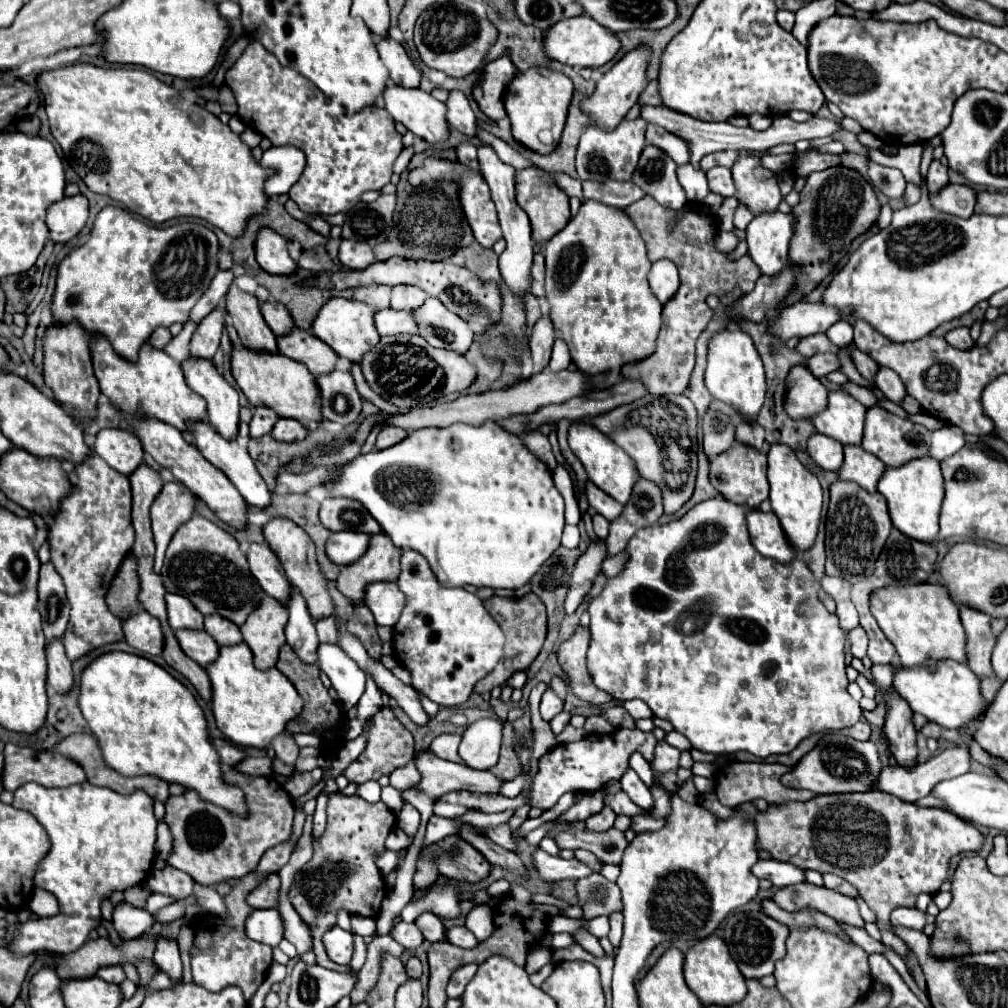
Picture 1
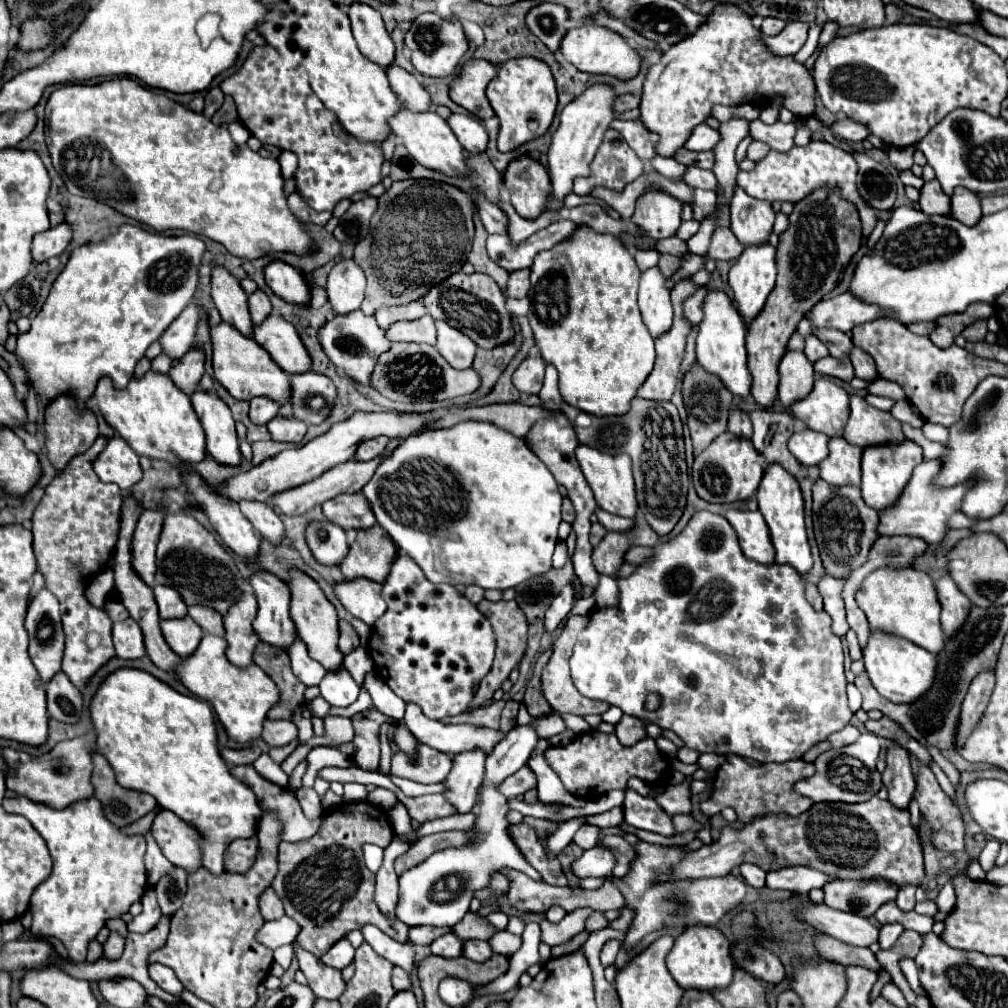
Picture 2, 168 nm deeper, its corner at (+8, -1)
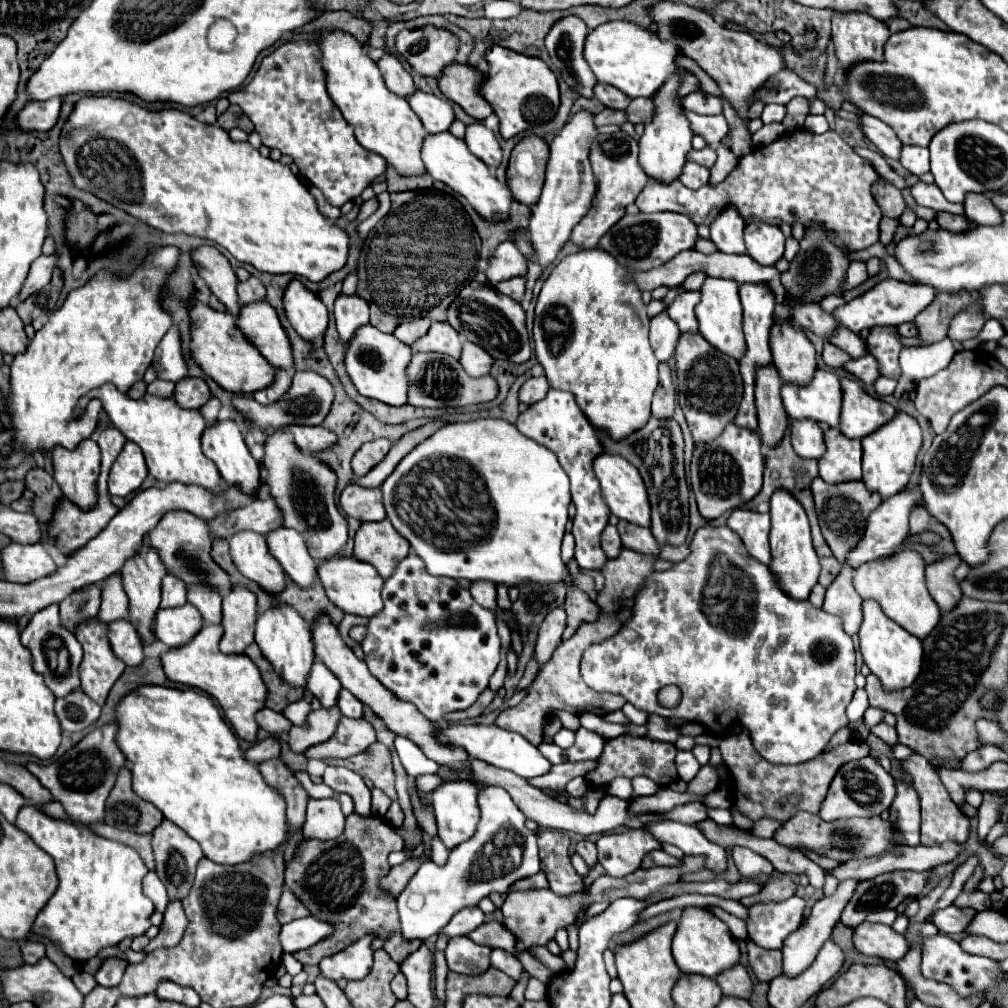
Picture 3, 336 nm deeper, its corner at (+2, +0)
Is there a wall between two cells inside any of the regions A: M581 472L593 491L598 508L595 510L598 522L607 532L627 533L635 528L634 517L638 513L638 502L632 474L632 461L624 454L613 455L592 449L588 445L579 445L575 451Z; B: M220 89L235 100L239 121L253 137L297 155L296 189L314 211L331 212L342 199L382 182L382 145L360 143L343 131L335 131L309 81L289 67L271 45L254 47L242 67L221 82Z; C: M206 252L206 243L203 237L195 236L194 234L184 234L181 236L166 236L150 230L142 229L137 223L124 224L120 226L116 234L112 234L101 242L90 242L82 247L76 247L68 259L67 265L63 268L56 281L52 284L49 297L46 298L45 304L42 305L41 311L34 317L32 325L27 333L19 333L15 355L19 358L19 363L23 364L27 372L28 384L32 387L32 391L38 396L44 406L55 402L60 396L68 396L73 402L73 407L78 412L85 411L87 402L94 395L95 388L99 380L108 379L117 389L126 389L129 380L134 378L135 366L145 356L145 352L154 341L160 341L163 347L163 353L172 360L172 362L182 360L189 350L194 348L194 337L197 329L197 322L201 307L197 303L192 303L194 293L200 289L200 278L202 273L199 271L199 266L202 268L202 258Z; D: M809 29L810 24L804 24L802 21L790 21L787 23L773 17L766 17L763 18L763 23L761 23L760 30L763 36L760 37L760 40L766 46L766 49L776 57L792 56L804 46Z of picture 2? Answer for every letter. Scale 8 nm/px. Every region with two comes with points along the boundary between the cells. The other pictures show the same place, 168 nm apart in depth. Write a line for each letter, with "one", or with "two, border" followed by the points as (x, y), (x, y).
A: two, border (598, 508), (600, 507), (612, 514), (633, 519)
B: one
C: two, border (191, 303), (163, 330), (158, 339)
D: two, border (787, 23), (777, 34), (763, 35)

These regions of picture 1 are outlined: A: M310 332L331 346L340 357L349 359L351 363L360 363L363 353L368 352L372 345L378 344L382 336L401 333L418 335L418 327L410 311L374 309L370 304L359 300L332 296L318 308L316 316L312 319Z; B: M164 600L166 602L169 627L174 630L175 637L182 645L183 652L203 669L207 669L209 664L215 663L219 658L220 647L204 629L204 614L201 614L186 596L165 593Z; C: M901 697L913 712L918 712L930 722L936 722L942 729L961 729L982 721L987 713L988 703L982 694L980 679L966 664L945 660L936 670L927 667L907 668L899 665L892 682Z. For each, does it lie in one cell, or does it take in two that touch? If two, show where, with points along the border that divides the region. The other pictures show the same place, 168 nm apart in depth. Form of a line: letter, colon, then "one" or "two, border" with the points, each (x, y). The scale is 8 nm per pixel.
A: two, border (374, 309), (372, 314), (373, 325), (381, 337)
B: two, border (203, 630), (179, 629), (174, 631)
C: one

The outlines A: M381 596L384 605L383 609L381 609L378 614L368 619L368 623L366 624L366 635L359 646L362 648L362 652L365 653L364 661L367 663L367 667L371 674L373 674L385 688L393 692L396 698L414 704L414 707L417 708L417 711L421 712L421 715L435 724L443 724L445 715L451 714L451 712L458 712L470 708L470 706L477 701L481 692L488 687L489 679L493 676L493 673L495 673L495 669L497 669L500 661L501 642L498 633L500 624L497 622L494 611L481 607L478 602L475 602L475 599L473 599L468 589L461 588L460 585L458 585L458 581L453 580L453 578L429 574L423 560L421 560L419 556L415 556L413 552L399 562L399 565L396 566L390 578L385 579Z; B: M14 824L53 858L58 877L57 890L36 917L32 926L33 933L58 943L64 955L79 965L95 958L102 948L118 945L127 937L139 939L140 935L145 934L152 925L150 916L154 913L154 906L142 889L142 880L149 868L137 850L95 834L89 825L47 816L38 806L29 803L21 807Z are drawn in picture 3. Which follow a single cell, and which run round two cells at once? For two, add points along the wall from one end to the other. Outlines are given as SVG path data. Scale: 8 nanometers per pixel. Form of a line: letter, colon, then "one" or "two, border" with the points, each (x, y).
A: one
B: one

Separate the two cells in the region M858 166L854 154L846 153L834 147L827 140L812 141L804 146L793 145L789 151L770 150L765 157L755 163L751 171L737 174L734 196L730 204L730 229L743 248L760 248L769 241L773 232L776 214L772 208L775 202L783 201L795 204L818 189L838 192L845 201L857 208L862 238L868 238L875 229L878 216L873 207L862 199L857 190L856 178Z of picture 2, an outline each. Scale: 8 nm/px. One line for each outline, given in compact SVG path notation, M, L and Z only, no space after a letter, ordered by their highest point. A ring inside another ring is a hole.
M827 140L812 141L804 146L793 145L789 151L779 152L770 150L765 157L759 159L755 163L755 167L751 171L740 171L737 174L736 186L739 186L747 194L747 196L754 197L756 200L767 201L768 204L775 204L778 202L780 205L783 201L795 204L811 193L818 192L818 189L827 189L828 192L838 192L838 194L845 201L853 204L857 208L860 220L860 232L862 238L868 238L871 231L875 229L878 222L878 216L875 214L873 207L870 207L865 200L862 199L859 190L857 190L856 178L858 174L858 166L854 159L854 154L846 153L838 147L834 147Z
M735 186L730 204L730 229L743 248L760 248L769 241L776 214L772 204L756 200Z

